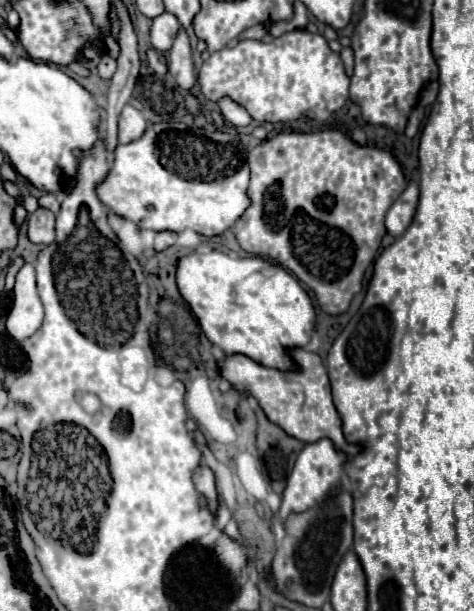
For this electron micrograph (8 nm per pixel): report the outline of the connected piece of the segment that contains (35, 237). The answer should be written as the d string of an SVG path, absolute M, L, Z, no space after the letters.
M38 208L28 216L28 238L34 244L52 244L54 242L54 212Z

